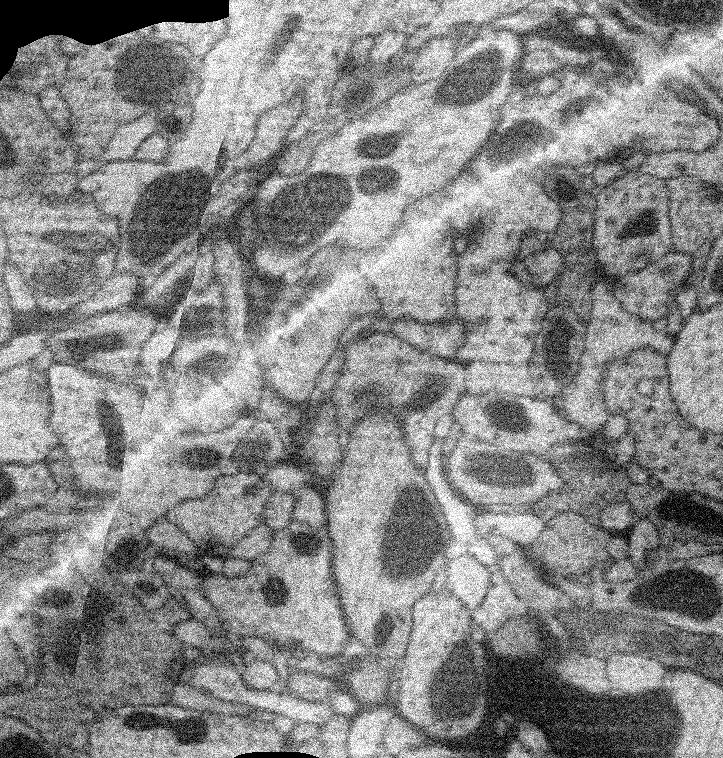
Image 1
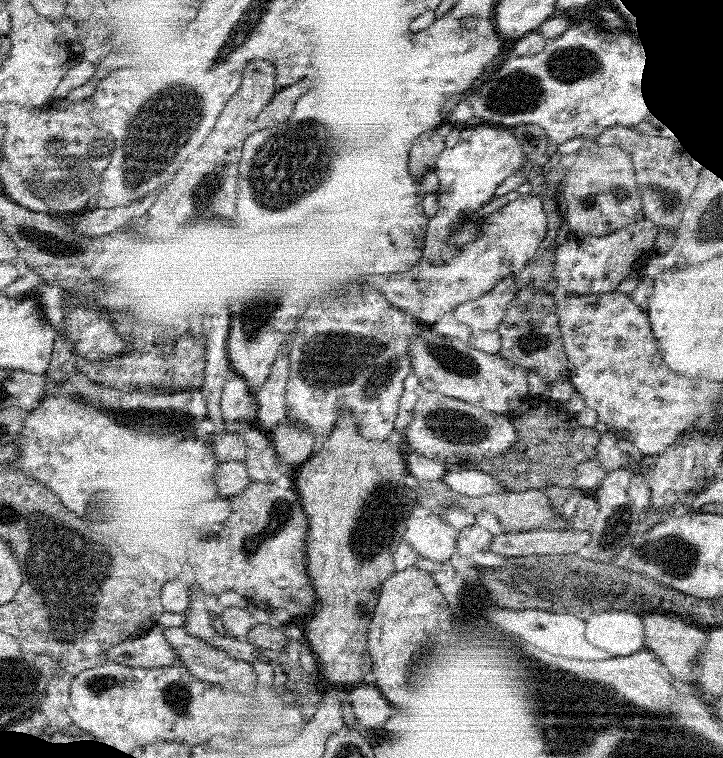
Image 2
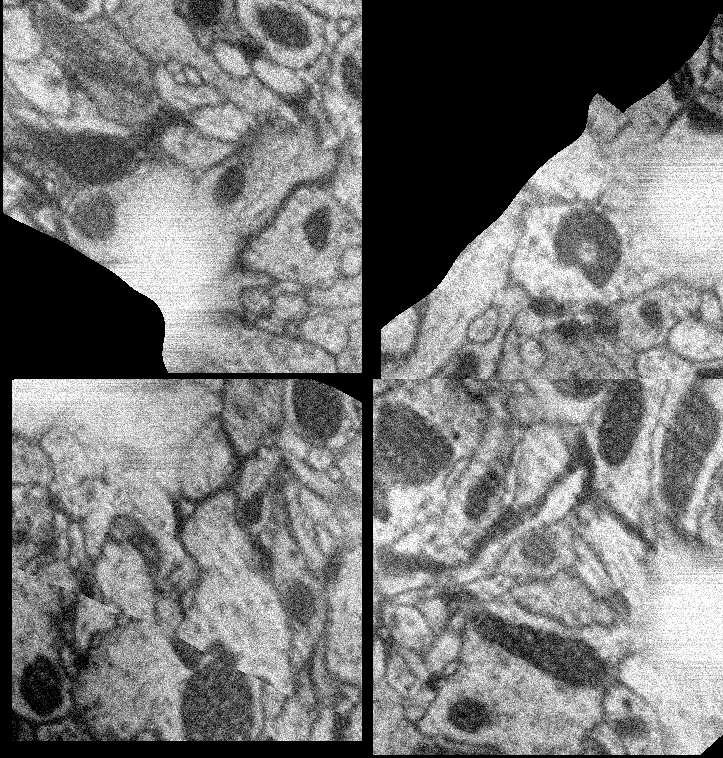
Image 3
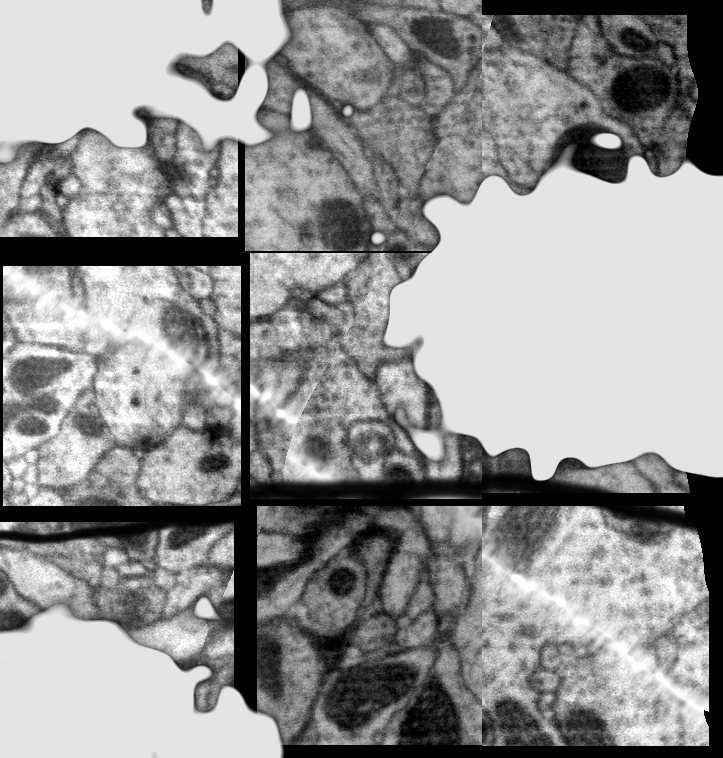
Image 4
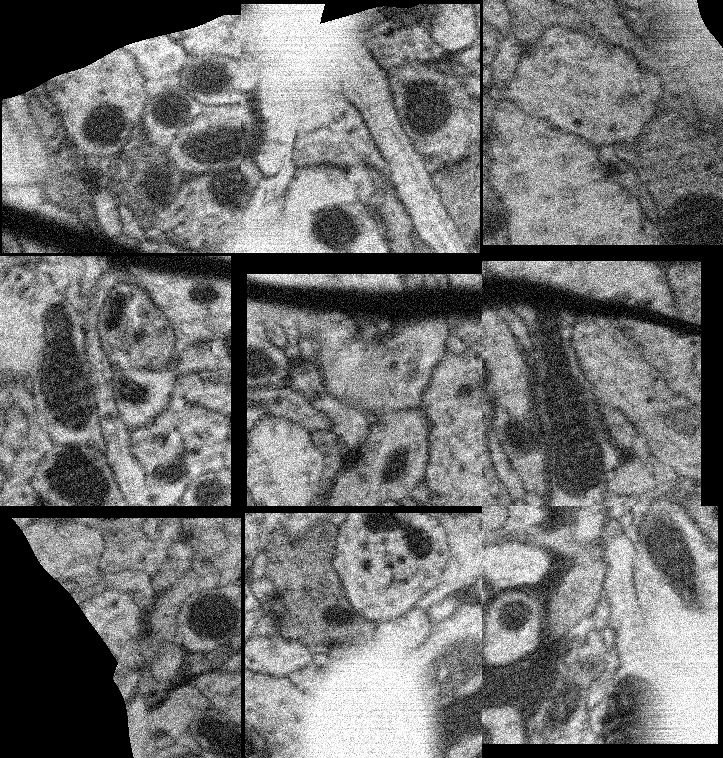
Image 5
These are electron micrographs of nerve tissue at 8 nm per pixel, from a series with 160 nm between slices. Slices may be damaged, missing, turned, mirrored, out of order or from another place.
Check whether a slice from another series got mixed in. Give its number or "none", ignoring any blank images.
none

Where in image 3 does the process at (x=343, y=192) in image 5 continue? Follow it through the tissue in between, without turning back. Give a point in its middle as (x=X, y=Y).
(x=189, y=671)

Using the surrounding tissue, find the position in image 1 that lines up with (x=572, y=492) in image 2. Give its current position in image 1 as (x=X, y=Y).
(x=598, y=530)

